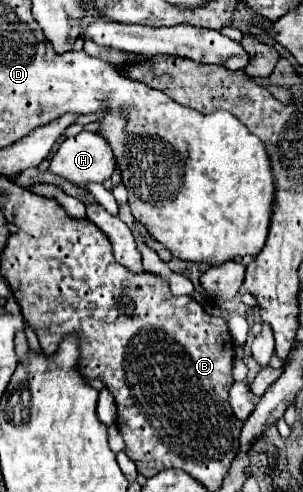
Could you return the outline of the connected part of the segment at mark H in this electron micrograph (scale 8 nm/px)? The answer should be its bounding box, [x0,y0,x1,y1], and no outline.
[49,130,115,192]

